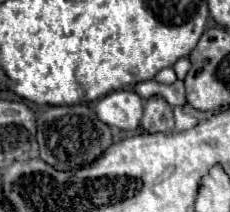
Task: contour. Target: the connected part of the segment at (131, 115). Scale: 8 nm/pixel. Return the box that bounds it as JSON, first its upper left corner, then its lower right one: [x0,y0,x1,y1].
[94,90,144,130]

